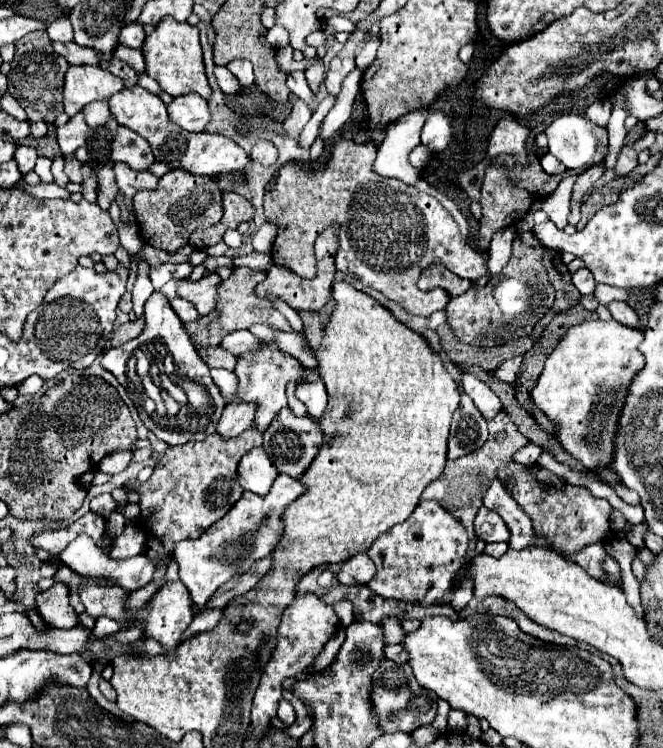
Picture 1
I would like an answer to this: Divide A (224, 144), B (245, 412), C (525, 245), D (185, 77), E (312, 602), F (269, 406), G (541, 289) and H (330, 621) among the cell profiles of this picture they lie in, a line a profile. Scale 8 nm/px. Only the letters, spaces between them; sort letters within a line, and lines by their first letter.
A
B
C G
D
E H
F

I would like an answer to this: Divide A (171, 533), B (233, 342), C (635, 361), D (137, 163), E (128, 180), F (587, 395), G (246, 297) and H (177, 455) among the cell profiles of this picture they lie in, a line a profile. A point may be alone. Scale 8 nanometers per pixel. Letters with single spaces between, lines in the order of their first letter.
A H
B
C F
D
E
G

